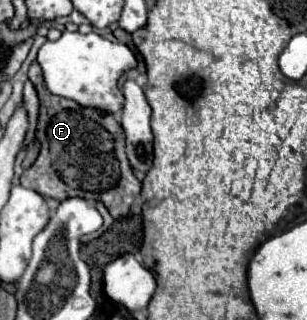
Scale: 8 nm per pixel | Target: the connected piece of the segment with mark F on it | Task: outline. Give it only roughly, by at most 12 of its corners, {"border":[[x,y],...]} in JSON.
{"border":[[37,62],[41,150],[21,184],[103,202],[141,192],[115,116],[49,94]]}

